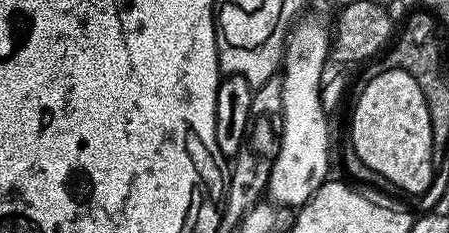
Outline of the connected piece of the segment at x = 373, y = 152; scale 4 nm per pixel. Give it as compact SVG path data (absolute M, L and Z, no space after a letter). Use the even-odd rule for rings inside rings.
M383 70L372 75L370 82L361 90L357 103L353 106L353 127L349 134L353 137L353 150L357 158L369 170L374 170L381 178L386 178L393 186L420 196L433 182L433 141L431 140L431 116L427 112L427 100L419 92L419 84L402 70Z

